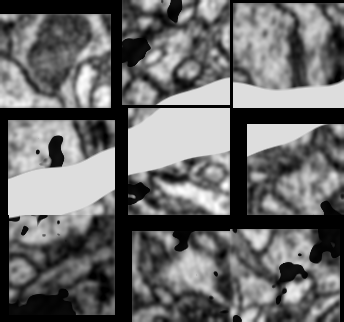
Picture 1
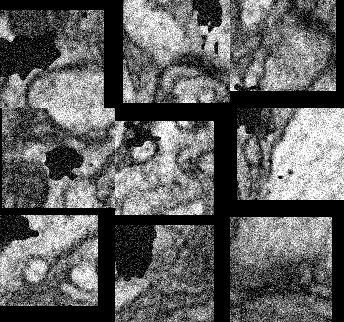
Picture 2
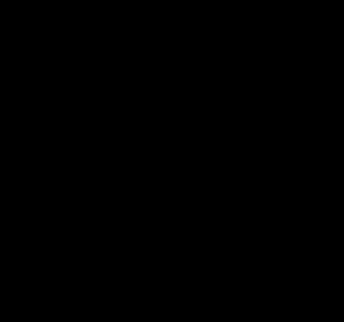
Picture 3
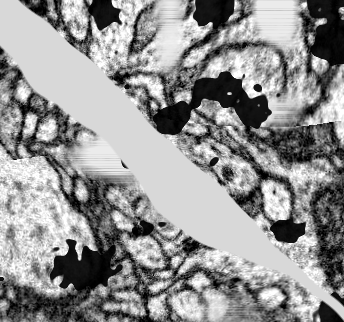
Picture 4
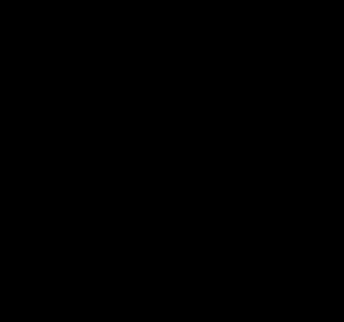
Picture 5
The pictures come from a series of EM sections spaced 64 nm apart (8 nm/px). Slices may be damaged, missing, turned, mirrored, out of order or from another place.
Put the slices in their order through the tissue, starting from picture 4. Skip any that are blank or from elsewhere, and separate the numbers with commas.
4, 2, 1

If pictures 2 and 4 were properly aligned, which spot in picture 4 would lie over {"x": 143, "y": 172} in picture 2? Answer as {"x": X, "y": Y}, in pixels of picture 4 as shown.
{"x": 191, "y": 143}

